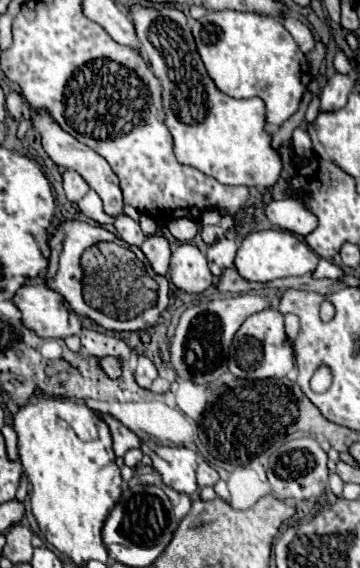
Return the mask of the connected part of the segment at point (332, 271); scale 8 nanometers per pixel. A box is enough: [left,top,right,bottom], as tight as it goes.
[312,259,342,279]

